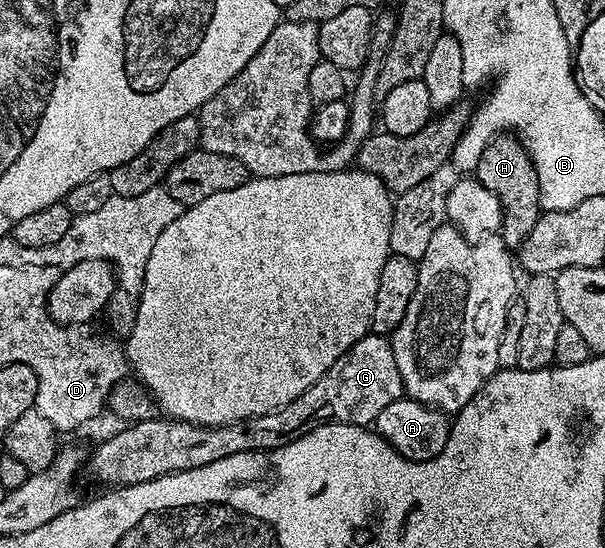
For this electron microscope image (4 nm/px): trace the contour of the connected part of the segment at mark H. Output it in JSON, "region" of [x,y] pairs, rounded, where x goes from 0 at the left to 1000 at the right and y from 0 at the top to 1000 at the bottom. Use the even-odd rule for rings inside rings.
{"region":[[[855,246],[820,248],[807,259],[807,266],[800,266],[800,281],[793,281],[793,296],[787,308],[787,325],[795,336],[807,339],[807,347],[813,347],[820,361],[826,361],[830,385],[826,429],[838,453],[855,456],[873,434],[873,427],[879,427],[879,412],[886,412],[889,396],[898,389],[889,319]]]}

